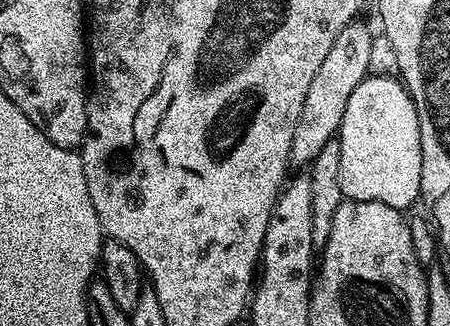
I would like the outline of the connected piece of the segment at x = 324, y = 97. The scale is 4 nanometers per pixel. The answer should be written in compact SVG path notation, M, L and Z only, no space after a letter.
M362 21L345 25L345 29L337 33L337 41L333 41L333 49L329 49L325 61L321 61L313 82L309 85L305 105L301 105L301 117L293 131L292 164L312 164L325 143L338 136L345 105L349 105L349 97L353 97L353 89L357 89L357 85L361 85L361 81L368 78L372 46L373 31L370 31Z

